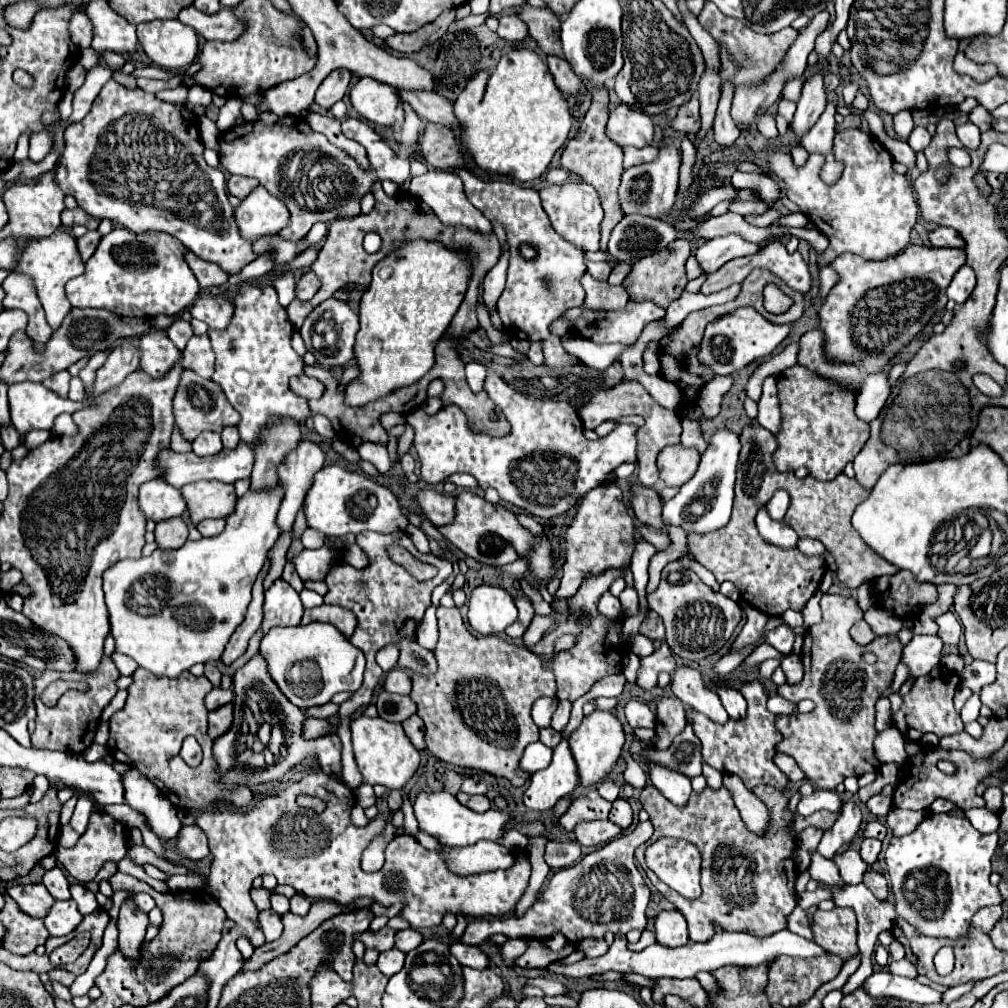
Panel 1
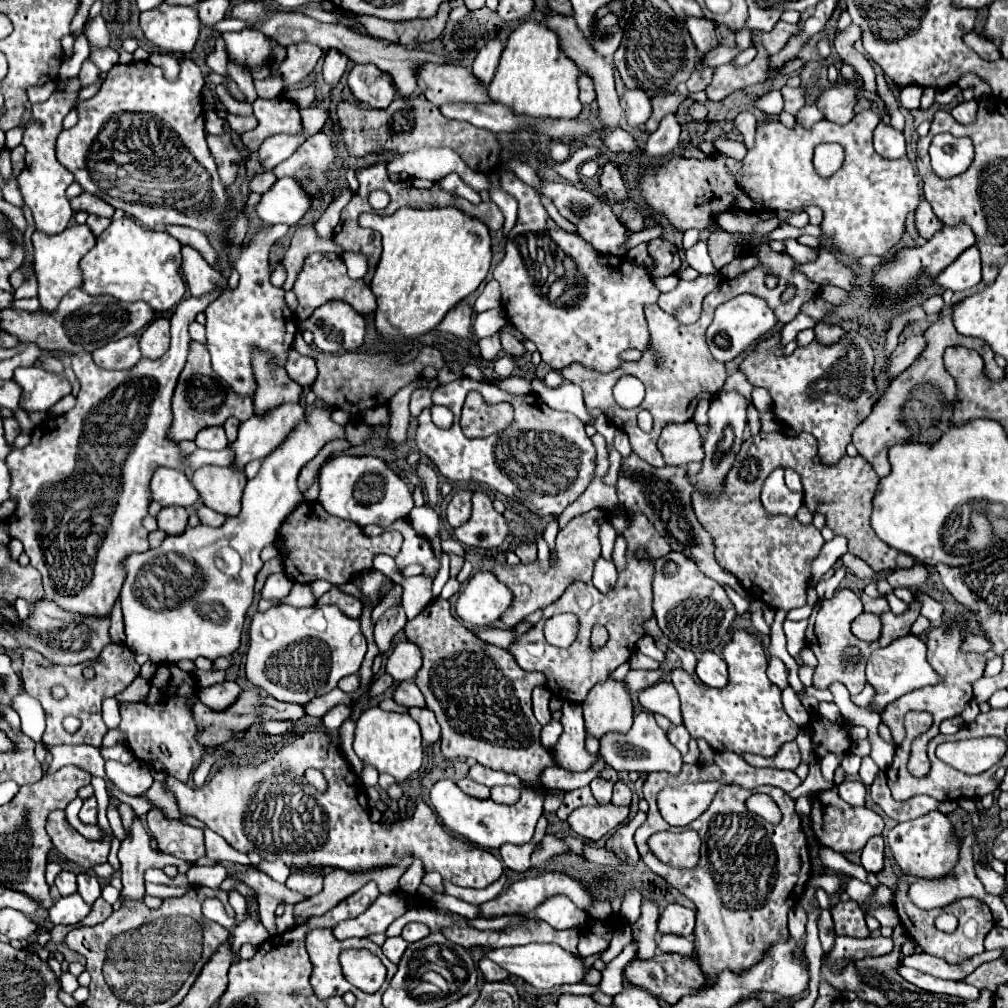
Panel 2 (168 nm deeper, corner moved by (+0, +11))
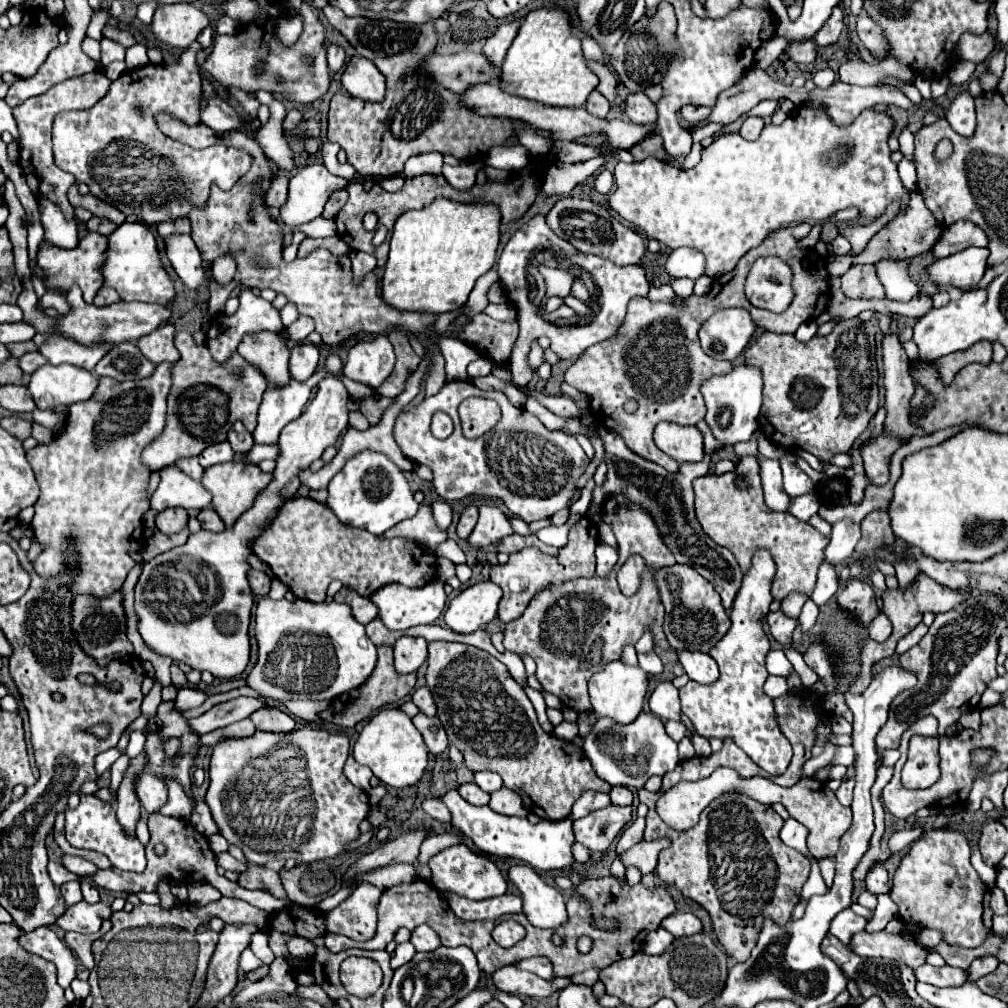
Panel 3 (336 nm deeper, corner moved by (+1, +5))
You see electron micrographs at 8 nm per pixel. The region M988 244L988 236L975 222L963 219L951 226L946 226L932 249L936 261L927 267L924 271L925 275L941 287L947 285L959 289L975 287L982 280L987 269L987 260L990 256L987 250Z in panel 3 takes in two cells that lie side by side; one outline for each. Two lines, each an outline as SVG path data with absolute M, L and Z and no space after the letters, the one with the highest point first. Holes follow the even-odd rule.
M963 219L943 228L942 234L935 242L932 251L937 260L947 258L966 248L987 247L988 244L989 239L984 230L975 222Z
M971 247L947 258L937 259L924 271L934 284L959 289L972 288L982 280L990 252L987 247Z

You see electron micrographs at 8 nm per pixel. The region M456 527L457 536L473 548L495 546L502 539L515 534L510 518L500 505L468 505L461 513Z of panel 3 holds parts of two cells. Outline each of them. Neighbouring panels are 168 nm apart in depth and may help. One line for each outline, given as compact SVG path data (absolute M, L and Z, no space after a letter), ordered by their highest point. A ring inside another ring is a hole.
M468 505L465 507L461 513L460 519L458 521L458 526L456 527L457 536L462 540L467 540L470 537L470 533L473 532L474 527L476 527L477 520L479 518L479 508L475 505Z
M500 505L479 506L479 518L476 527L467 542L473 548L482 549L487 546L495 546L502 539L515 534L511 526L510 518L503 512Z

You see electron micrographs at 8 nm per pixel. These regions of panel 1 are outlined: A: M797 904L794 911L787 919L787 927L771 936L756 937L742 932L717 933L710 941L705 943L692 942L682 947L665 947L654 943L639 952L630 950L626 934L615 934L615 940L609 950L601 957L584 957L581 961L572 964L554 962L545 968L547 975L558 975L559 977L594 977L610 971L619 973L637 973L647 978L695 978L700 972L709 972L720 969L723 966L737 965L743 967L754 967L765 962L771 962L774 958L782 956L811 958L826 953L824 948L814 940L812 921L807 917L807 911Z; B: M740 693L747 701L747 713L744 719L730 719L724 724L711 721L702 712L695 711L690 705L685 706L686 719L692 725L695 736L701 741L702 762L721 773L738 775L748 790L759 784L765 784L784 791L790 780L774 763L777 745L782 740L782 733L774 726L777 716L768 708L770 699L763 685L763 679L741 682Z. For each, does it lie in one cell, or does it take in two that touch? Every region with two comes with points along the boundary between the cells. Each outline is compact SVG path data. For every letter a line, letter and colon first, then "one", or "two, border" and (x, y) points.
A: two, border (786, 929), (788, 928), (800, 936), (813, 940)
B: one

